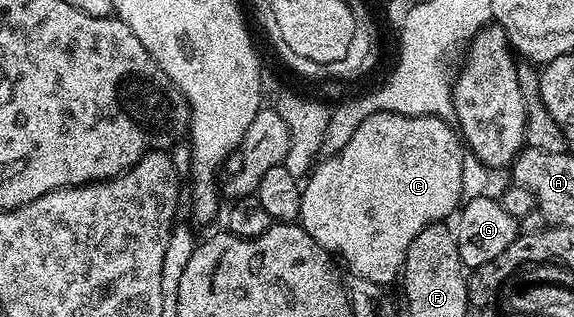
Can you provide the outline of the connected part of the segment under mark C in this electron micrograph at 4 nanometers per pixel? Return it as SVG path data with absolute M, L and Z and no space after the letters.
M377 112L366 118L339 152L323 159L305 177L298 215L302 229L343 265L346 263L353 275L383 286L390 286L393 280L395 283L402 275L412 238L428 225L445 221L445 216L453 217L463 203L464 144L459 133L446 124L449 123L441 116L405 116L395 112Z

